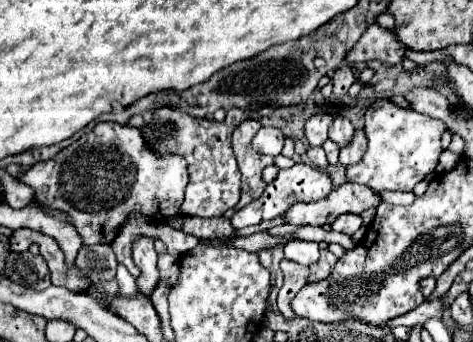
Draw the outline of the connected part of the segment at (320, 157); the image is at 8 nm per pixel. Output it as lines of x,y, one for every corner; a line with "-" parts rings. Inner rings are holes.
310,148
310,150
308,150
308,158
310,158
310,162
312,162
316,168
320,168
320,170
326,170
326,168
328,168
328,160
326,160
324,148

